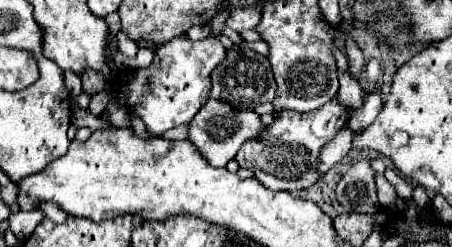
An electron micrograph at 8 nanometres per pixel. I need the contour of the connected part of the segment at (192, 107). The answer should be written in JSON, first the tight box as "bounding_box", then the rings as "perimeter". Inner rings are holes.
{"bounding_box":[116,36,226,136],"perimeter":[[[176,36],[154,50],[154,60],[148,68],[128,72],[124,82],[116,80],[116,92],[126,94],[124,106],[134,112],[154,136],[180,124],[188,124],[210,98],[210,72],[226,56],[226,48],[214,36],[194,42],[188,36]]]}

